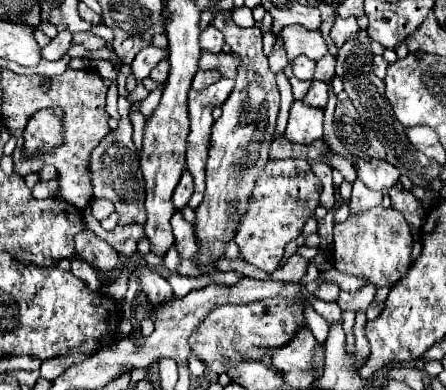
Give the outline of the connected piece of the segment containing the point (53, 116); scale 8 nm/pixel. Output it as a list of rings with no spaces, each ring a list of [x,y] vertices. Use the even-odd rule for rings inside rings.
[[[41,109],[35,113],[25,129],[25,153],[31,155],[39,149],[51,149],[61,145],[61,115],[63,111],[57,109]]]

